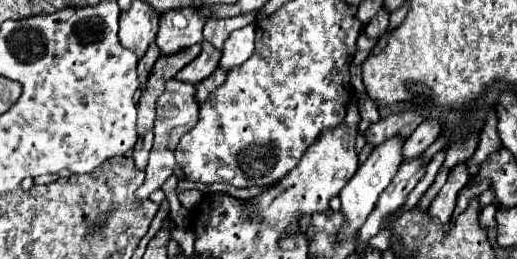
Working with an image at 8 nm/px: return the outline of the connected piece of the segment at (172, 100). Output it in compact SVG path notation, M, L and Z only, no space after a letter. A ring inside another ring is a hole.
M169 79L163 95L157 99L157 119L155 119L155 127L153 127L155 143L153 143L153 149L149 153L149 165L145 169L145 173L147 173L145 183L135 193L139 197L139 201L147 199L153 191L161 189L165 179L173 173L173 169L175 169L173 151L175 151L181 135L191 131L193 125L197 123L197 113L199 113L199 103L195 101L195 87L181 83L181 81L175 81L175 79Z

